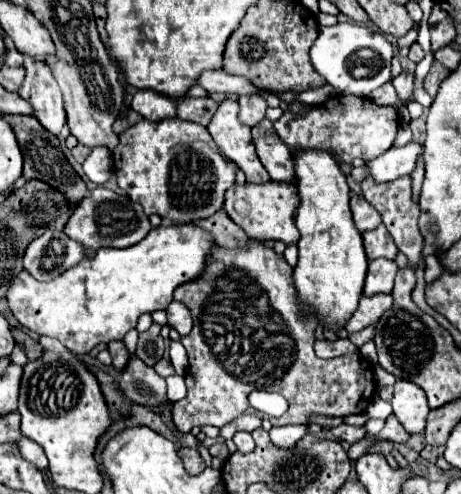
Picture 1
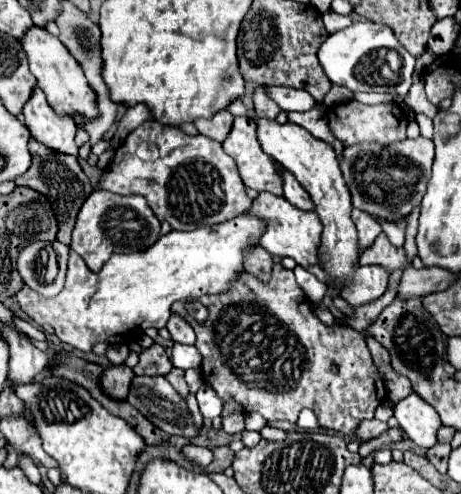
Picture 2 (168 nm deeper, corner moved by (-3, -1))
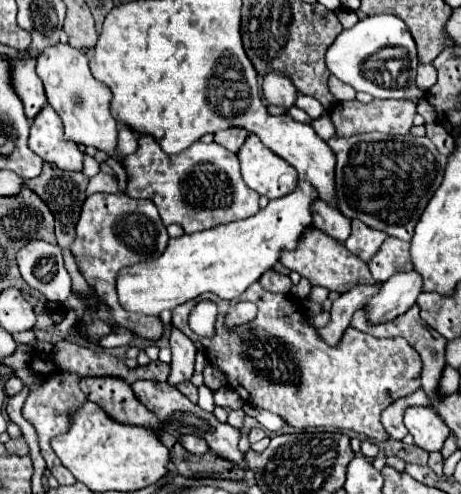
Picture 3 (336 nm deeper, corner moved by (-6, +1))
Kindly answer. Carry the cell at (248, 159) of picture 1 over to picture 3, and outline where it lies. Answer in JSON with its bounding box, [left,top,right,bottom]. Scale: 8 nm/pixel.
[238,135,298,199]

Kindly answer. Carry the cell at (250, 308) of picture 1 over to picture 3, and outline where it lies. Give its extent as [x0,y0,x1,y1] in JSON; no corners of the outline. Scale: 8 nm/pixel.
[172,283,422,441]

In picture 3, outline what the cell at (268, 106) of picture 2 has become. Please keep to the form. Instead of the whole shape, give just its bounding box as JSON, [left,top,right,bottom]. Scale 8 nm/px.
[262,73,298,107]

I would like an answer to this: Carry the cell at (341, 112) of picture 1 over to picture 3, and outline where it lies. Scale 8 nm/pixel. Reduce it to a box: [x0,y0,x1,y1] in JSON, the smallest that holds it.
[330,99,416,137]

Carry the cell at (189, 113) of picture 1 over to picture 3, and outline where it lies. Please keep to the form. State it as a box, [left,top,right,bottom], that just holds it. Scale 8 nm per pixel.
[214,129,248,153]

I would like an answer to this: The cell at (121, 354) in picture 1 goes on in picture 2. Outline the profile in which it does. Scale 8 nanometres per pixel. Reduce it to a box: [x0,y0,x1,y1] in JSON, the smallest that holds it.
[101,363,135,399]

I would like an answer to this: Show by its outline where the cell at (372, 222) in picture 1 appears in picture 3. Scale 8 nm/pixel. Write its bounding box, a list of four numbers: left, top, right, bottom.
[344,221,386,263]

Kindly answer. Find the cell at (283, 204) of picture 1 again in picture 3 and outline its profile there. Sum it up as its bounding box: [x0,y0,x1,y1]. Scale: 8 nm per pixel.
[280,229,376,293]

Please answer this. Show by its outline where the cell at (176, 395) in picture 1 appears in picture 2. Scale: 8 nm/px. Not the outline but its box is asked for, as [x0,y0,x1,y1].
[185,369,201,395]

